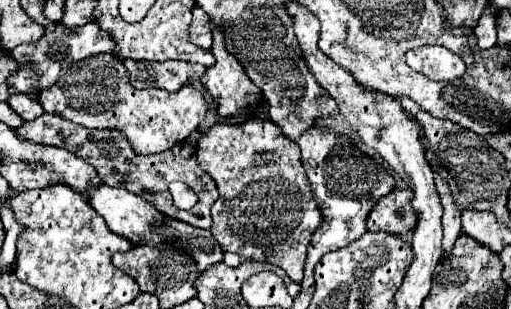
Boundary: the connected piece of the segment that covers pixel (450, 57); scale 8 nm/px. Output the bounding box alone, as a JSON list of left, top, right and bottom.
[406,46,464,80]

